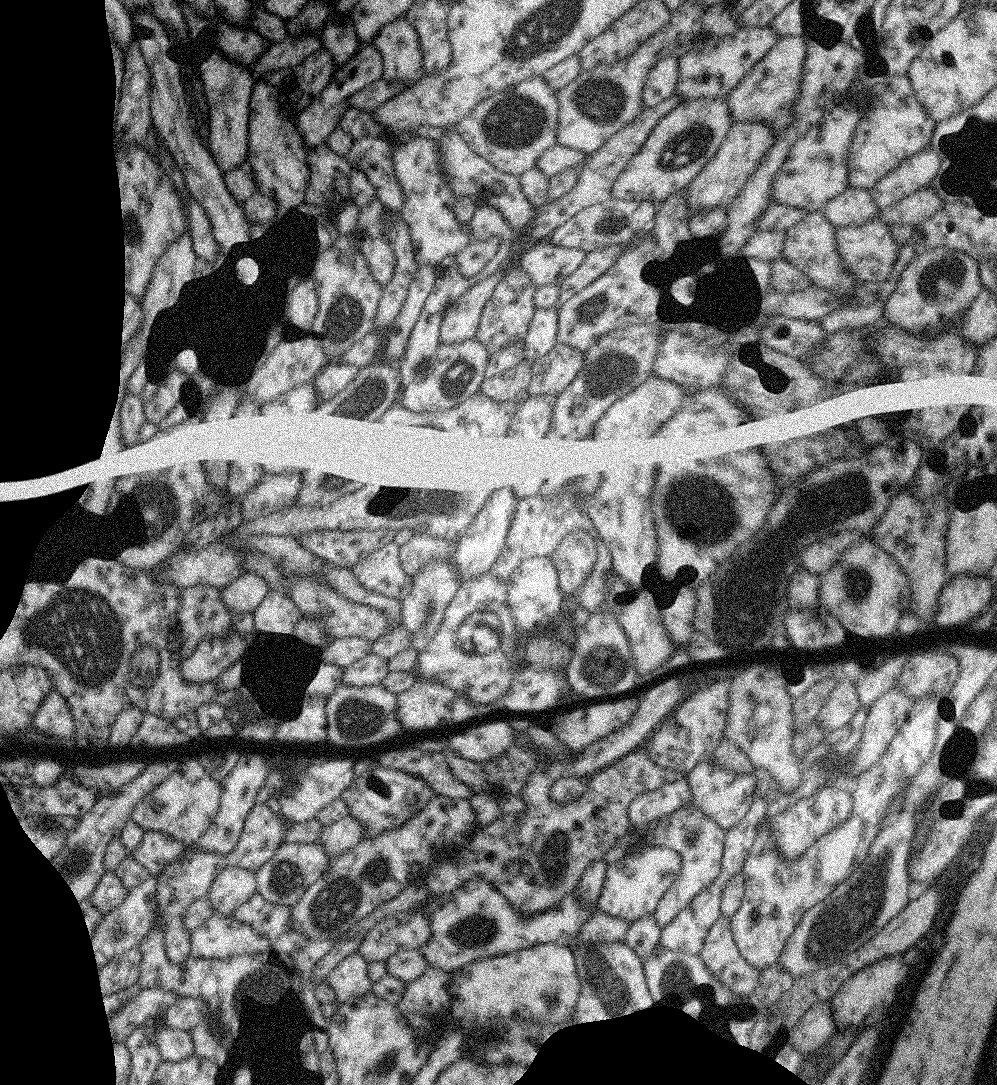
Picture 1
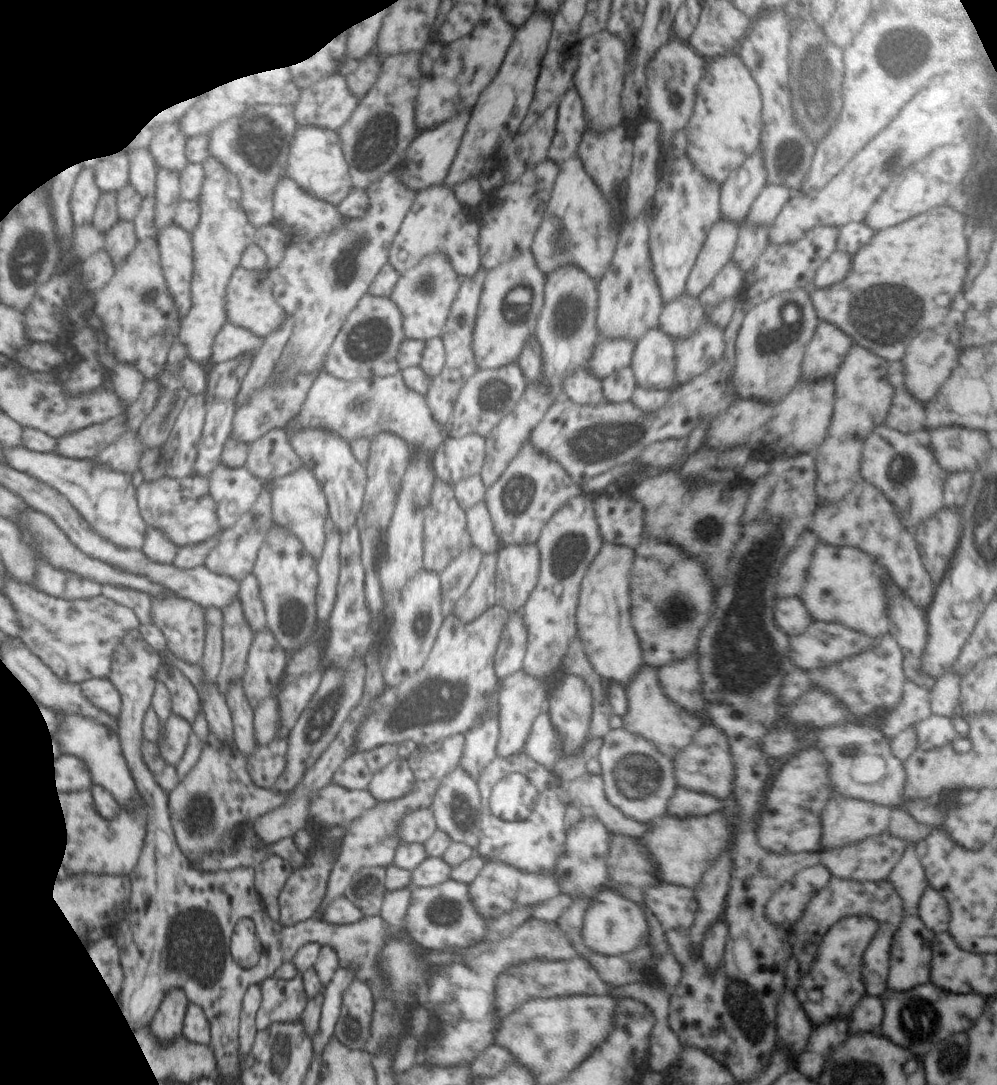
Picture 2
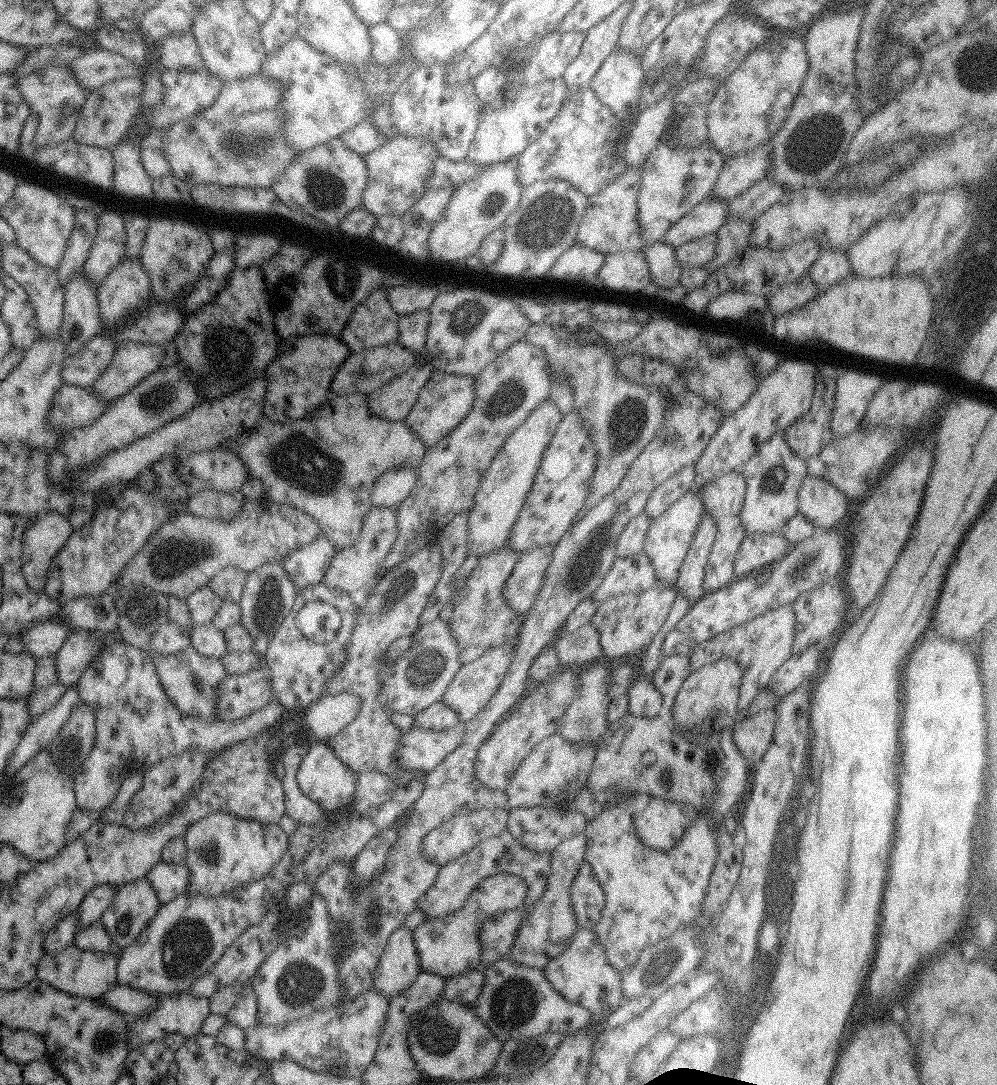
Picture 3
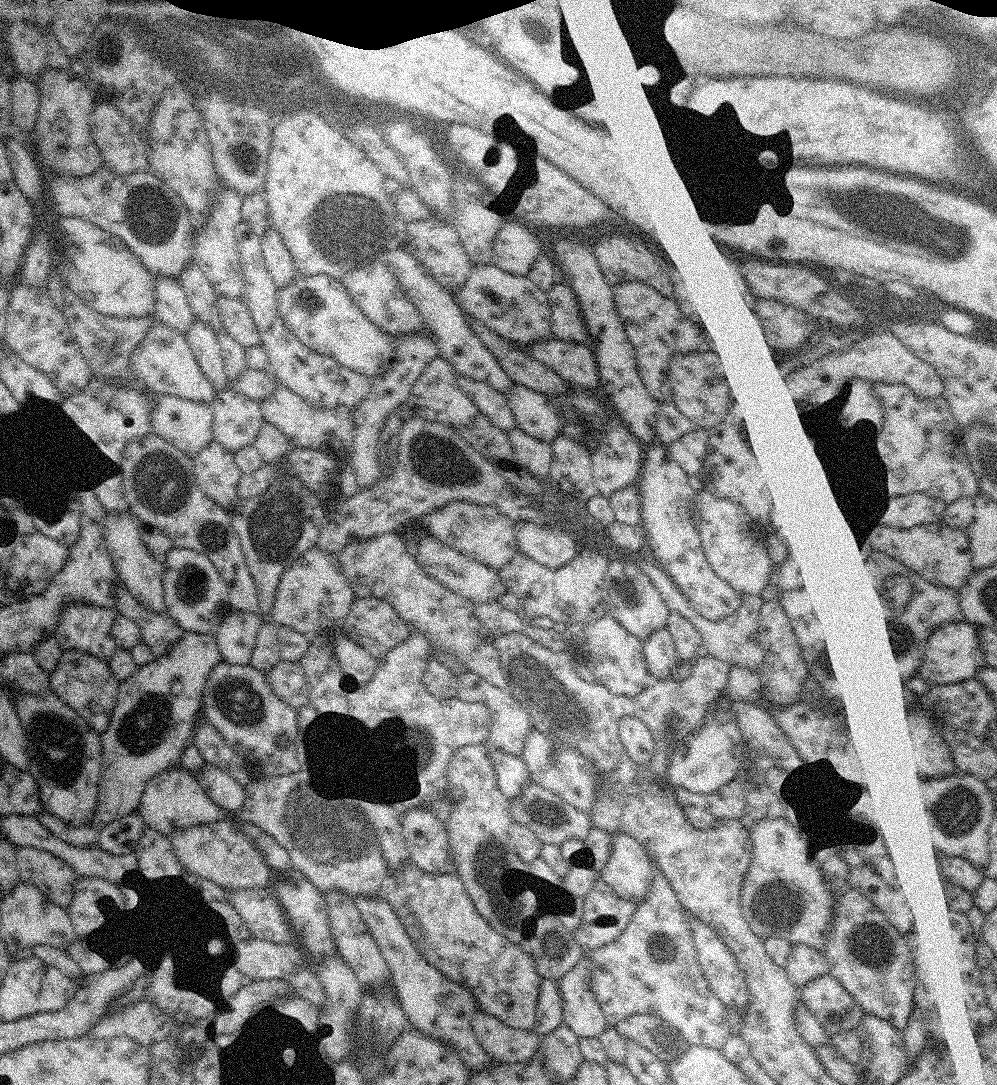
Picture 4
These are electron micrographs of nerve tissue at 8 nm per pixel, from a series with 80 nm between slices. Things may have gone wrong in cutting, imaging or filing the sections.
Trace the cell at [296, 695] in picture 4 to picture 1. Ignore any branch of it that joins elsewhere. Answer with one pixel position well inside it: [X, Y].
[506, 318]

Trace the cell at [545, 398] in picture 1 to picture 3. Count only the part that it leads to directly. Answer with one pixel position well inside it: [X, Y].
[391, 490]

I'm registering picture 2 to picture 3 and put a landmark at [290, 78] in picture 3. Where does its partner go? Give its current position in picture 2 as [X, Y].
[305, 285]

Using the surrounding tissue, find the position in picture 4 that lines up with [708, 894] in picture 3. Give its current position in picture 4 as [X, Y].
[918, 381]

